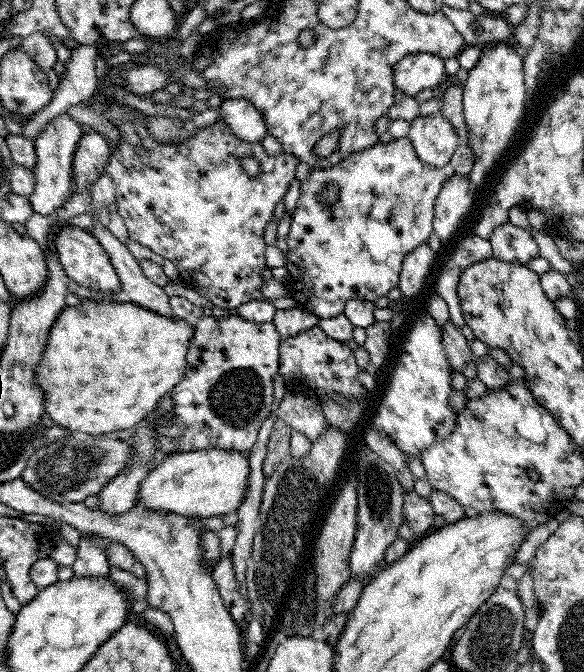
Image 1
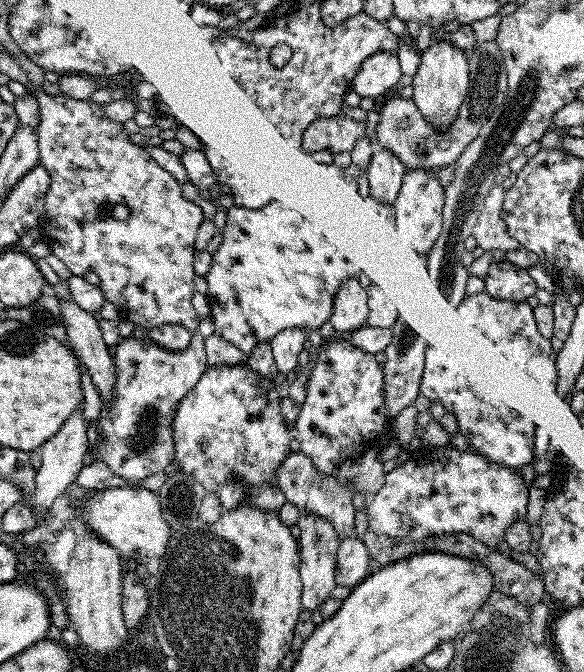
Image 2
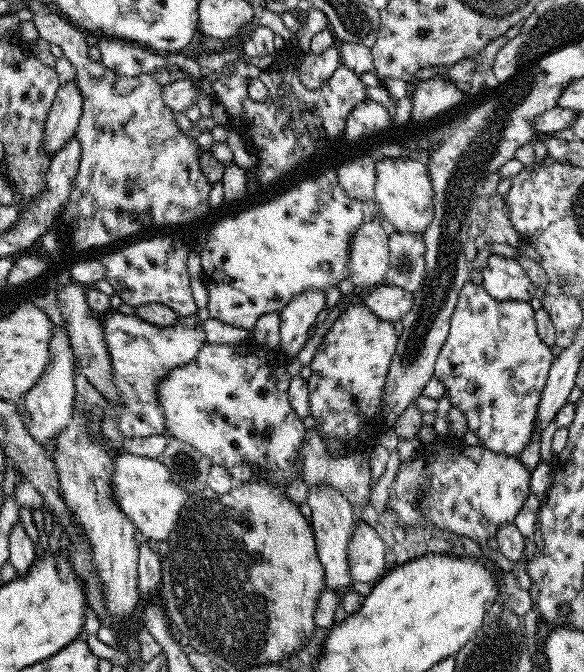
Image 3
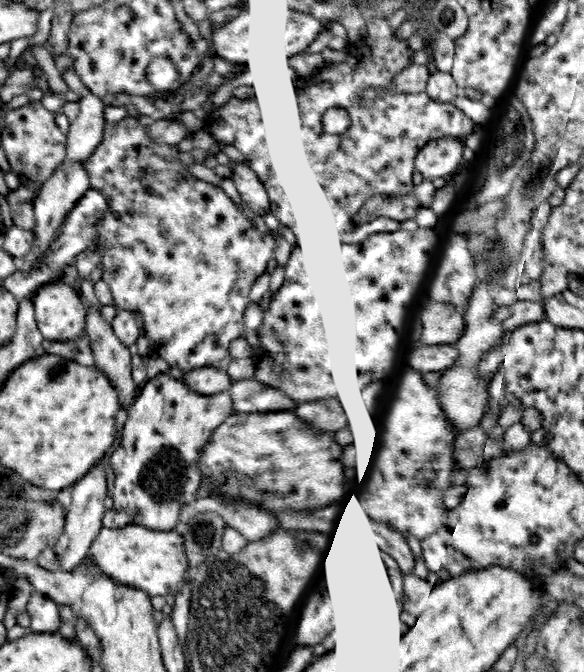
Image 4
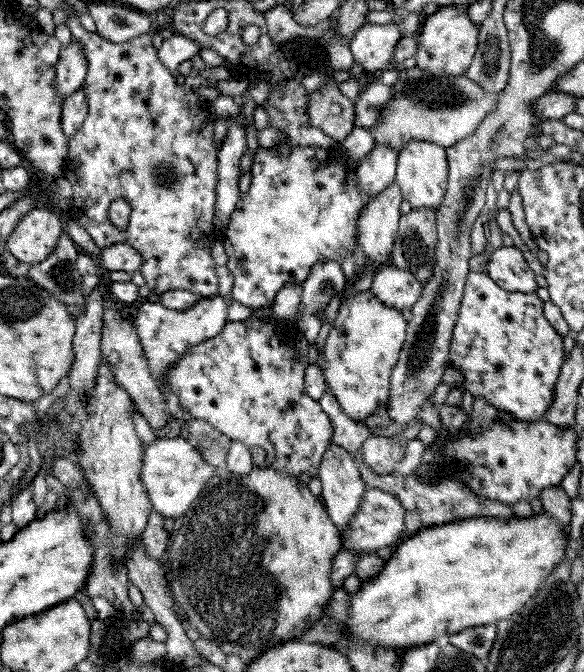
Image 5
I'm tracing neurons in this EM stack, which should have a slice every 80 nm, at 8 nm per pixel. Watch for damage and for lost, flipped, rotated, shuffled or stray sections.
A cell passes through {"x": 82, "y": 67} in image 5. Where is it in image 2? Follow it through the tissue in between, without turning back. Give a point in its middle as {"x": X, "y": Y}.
{"x": 21, "y": 152}

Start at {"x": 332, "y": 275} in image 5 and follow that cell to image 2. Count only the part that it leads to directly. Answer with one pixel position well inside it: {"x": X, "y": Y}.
{"x": 286, "y": 349}

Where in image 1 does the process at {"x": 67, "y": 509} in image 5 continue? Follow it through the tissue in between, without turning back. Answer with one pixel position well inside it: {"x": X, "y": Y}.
{"x": 52, "y": 635}

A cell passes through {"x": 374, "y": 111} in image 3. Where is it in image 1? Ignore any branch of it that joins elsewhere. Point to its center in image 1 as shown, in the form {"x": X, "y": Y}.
{"x": 417, "y": 71}

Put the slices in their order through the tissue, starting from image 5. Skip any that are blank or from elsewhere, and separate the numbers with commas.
5, 3, 2, 4, 1

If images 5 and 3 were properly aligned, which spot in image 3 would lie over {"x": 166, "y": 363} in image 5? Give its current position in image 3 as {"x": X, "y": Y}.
{"x": 139, "y": 378}

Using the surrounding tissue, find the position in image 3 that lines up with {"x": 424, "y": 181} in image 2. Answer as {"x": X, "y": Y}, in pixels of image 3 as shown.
{"x": 404, "y": 172}

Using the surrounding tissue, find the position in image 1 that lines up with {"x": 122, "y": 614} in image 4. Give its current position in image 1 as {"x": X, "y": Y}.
{"x": 182, "y": 540}

